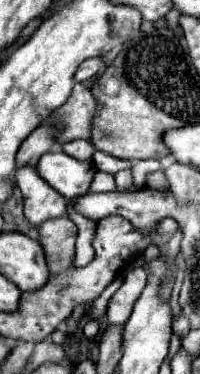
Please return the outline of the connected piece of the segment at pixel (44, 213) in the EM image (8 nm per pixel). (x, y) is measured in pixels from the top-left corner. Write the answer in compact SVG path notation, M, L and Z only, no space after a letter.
M22 168L16 172L16 186L24 198L24 216L32 226L40 226L50 218L66 214L68 200L50 188L34 168Z

